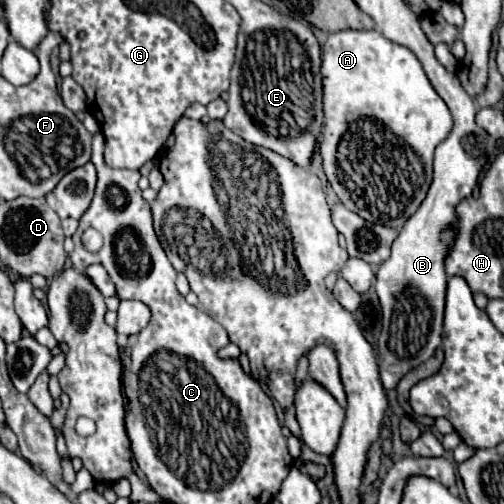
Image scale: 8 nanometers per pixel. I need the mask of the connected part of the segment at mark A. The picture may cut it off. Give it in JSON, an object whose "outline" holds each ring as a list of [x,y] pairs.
{"outline":[[[338,31],[322,47],[322,109],[324,127],[318,137],[322,169],[338,199],[368,223],[402,229],[416,213],[432,183],[432,157],[438,143],[452,131],[452,115],[440,95],[430,87],[416,55],[382,37],[378,31]]]}

